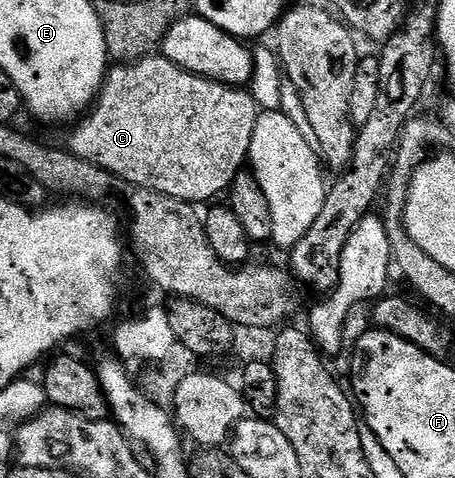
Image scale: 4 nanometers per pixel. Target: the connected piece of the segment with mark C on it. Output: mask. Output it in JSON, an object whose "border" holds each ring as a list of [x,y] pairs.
{"border":[[[156,54],[156,56],[144,55],[142,58],[132,59],[130,62],[123,62],[120,68],[115,68],[106,73],[105,87],[98,93],[97,99],[94,101],[91,116],[87,116],[75,129],[68,138],[66,147],[77,158],[81,158],[85,162],[89,162],[93,166],[97,166],[101,170],[105,170],[110,176],[114,176],[116,181],[127,183],[131,188],[144,188],[145,190],[153,190],[157,194],[165,194],[169,198],[177,198],[183,201],[184,205],[203,204],[206,200],[214,198],[218,192],[226,191],[230,187],[233,179],[233,171],[231,172],[231,163],[235,160],[235,155],[240,155],[241,144],[239,148],[239,139],[244,139],[245,124],[243,128],[243,96],[238,92],[238,87],[224,84],[218,80],[207,80],[204,76],[194,76],[192,72],[186,72],[183,68],[178,68],[173,62],[169,62],[166,56]]]}

